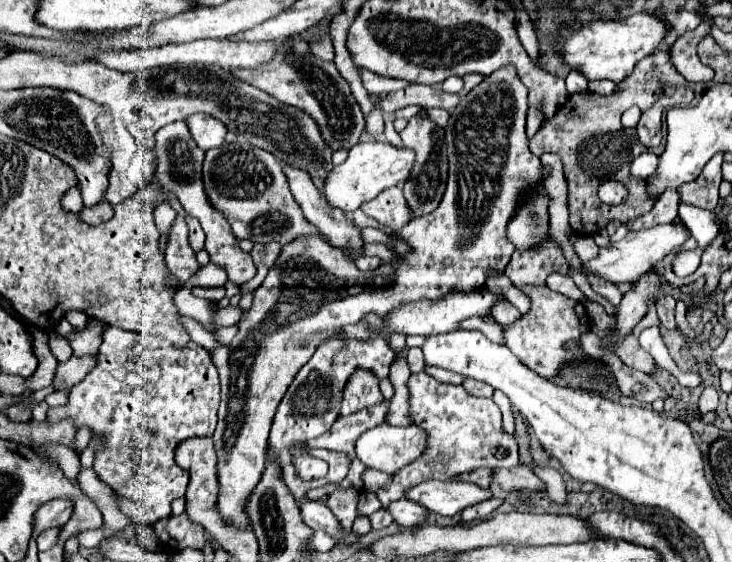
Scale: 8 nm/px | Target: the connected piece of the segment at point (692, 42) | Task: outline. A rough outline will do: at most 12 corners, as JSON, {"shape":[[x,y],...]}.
{"shape":[[702,21],[672,45],[674,67],[690,81],[710,81],[714,71],[696,55],[696,43],[712,33]]}

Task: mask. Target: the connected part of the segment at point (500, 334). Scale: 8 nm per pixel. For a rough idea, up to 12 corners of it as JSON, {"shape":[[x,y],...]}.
{"shape":[[468,319],[460,327],[480,329],[490,341],[504,345],[504,329],[496,323]]}

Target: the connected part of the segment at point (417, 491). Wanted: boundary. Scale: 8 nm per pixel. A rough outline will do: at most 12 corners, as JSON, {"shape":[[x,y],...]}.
{"shape":[[428,479],[406,499],[430,513],[456,515],[492,497],[466,481]]}

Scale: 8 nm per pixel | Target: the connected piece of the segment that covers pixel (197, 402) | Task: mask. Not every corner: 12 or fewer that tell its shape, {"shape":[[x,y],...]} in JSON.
{"shape":[[108,327],[52,423],[104,435],[96,475],[146,523],[188,487],[178,443],[216,429],[196,343]]}

